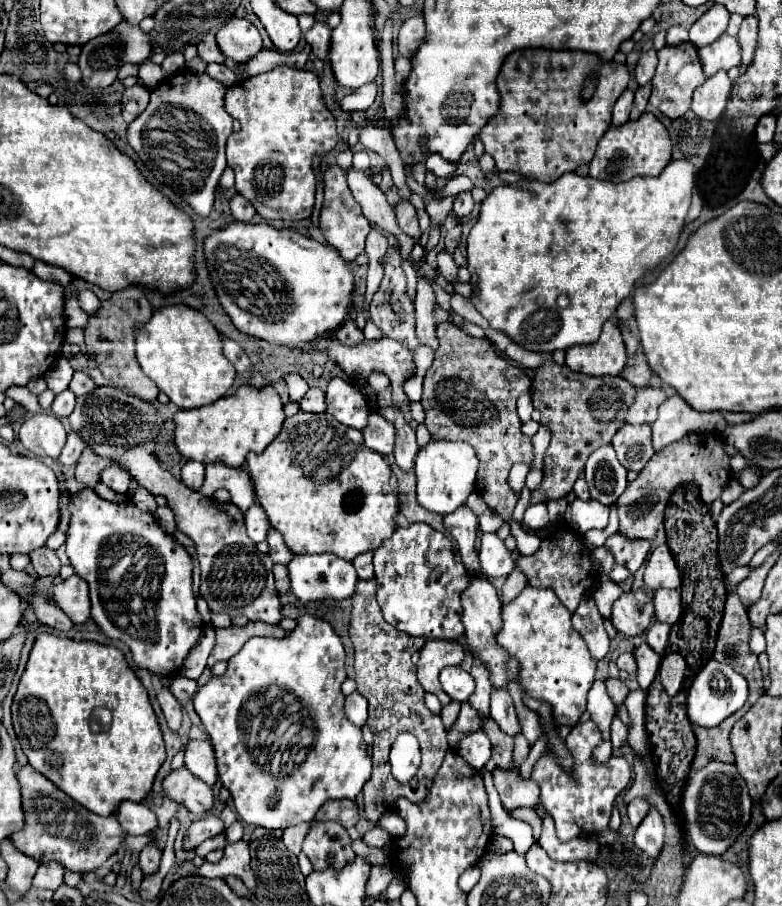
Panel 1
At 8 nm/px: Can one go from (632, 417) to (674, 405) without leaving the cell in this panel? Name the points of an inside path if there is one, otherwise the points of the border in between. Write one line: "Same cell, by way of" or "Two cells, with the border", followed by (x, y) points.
Two cells, with the border (652, 425), (653, 422), (655, 422), (655, 420), (658, 418), (659, 406), (663, 405), (663, 402), (667, 400), (668, 395), (670, 393)

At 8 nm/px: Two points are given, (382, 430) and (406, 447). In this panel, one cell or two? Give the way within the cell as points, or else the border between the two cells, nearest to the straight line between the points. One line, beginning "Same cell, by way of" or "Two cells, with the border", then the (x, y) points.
Two cells, with the border (380, 413), (384, 419), (387, 419), (389, 422), (392, 422), (392, 425), (395, 425), (396, 428), (394, 455)

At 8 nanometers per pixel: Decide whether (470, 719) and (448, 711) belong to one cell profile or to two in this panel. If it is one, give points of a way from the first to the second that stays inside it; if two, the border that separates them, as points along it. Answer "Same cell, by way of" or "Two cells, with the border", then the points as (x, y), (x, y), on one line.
Two cells, with the border (448, 731), (454, 726), (456, 719), (459, 717), (461, 703)

